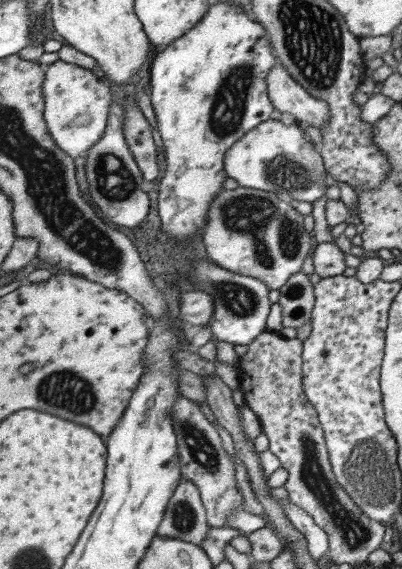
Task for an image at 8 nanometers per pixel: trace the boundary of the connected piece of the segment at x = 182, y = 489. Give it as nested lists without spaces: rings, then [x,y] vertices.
[[[181,475],[179,484],[166,504],[156,534],[199,546],[207,527],[198,488]]]

